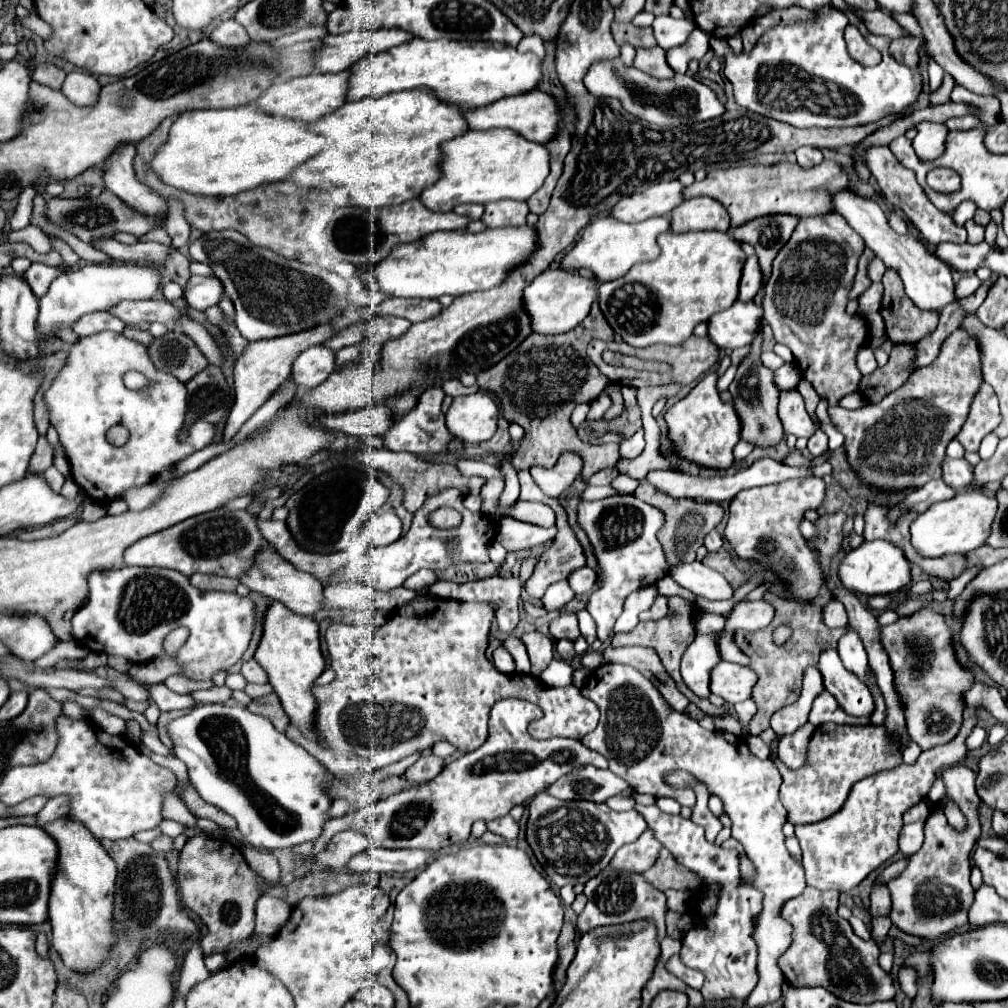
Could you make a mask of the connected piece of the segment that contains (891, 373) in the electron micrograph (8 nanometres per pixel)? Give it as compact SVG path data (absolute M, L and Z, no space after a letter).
M901 344L895 346L889 354L889 362L885 366L879 366L875 372L865 374L861 378L861 386L857 386L857 392L863 396L867 404L875 404L885 394L897 390L909 376L909 366L913 362L913 352L911 346Z

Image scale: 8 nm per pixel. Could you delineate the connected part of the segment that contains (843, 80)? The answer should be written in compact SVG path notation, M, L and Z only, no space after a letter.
M835 8L817 10L817 18L813 22L797 22L793 26L775 26L767 34L759 38L751 52L733 54L725 38L711 38L711 49L718 57L723 58L725 70L723 74L733 84L735 102L751 112L763 114L767 118L791 124L795 128L843 128L843 126L861 126L869 122L879 122L885 116L899 114L907 106L917 100L921 92L921 72L909 70L907 66L895 62L889 56L889 40L885 36L869 34L865 40L883 54L883 60L873 66L861 66L855 62L843 38L843 30L847 26L847 16Z

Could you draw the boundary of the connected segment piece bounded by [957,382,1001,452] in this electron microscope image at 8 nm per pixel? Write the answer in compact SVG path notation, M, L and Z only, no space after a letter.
M983 382L981 390L977 390L977 398L973 398L973 406L969 412L969 418L961 432L957 434L957 440L965 448L965 452L977 452L981 440L1001 422L999 416L999 402L993 394L993 388Z

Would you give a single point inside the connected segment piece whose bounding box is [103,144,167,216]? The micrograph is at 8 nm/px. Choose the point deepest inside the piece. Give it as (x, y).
(118, 175)

